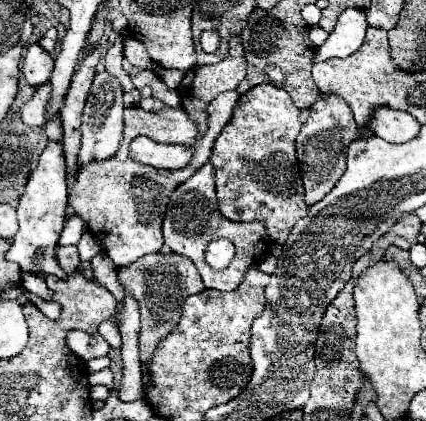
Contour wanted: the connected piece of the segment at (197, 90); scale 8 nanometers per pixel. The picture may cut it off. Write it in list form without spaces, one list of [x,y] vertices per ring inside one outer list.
[[[230,53],[222,63],[216,65],[198,65],[186,71],[178,91],[180,101],[188,117],[198,125],[198,129],[206,129],[208,111],[206,105],[222,91],[236,89],[246,75],[246,59],[240,53]]]

